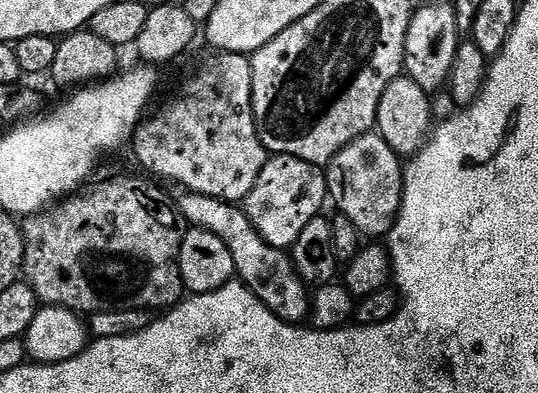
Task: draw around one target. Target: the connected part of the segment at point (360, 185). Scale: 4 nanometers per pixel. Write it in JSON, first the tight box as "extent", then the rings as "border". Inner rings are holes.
{"extent":[326,133,404,236],"border":[[[369,133],[343,147],[326,167],[328,193],[336,202],[336,211],[356,226],[361,236],[387,236],[392,230],[404,196],[404,173],[401,156],[378,133]]]}

